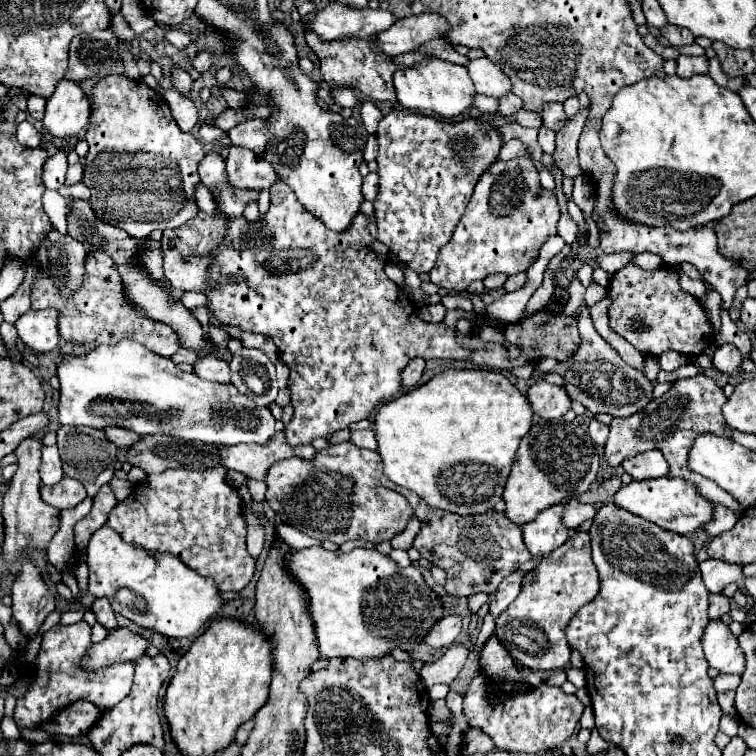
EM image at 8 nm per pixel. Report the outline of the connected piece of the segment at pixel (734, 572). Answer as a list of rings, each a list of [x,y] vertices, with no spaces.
[[[716,559],[702,561],[700,571],[702,571],[702,581],[710,593],[722,593],[726,585],[736,583],[742,577],[742,567]]]

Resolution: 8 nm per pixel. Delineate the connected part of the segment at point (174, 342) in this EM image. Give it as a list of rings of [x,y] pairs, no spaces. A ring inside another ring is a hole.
[[[88,253],[86,257],[86,283],[84,287],[64,303],[64,297],[60,295],[58,287],[42,275],[32,283],[32,309],[44,309],[54,307],[58,311],[58,325],[60,325],[60,337],[68,343],[88,343],[98,341],[102,343],[116,343],[120,339],[134,339],[146,345],[150,351],[172,357],[180,349],[180,337],[172,331],[172,327],[164,323],[156,323],[152,319],[138,317],[122,299],[122,283],[120,275],[116,271],[116,265],[112,263],[110,255],[104,253]]]

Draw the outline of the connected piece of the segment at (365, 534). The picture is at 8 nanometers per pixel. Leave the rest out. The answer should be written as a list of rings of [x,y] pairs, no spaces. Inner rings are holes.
[[[340,443],[318,451],[314,461],[290,457],[274,463],[266,477],[266,499],[276,517],[300,533],[336,545],[352,539],[376,545],[400,533],[414,513],[410,503],[400,493],[382,487],[380,479],[380,455],[376,451],[360,449],[354,443]]]

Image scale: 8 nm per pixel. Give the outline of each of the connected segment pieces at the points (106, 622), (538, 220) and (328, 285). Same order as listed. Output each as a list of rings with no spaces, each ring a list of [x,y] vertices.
[[[94,599],[94,603],[92,603],[90,609],[94,611],[96,621],[98,621],[100,625],[108,627],[110,631],[116,629],[116,615],[114,615],[114,611],[112,611],[108,599]]]
[[[520,157],[512,161],[496,161],[474,187],[474,195],[466,207],[466,213],[462,215],[460,223],[454,227],[452,239],[440,249],[434,269],[430,271],[430,281],[438,287],[446,289],[458,289],[466,291],[472,281],[484,279],[488,273],[506,273],[516,275],[520,271],[526,271],[530,261],[538,255],[542,243],[548,235],[556,233],[556,223],[560,217],[560,207],[556,201],[556,195],[552,191],[546,191],[540,185],[538,169],[534,167],[530,157]]]
[[[274,183],[270,187],[270,197],[272,197],[270,211],[266,215],[258,217],[258,221],[246,223],[244,217],[230,217],[228,219],[228,233],[224,237],[224,245],[218,247],[216,251],[212,251],[214,261],[210,265],[210,285],[214,287],[214,291],[208,295],[208,299],[210,299],[210,309],[216,313],[216,317],[222,323],[236,325],[236,327],[242,327],[244,331],[262,333],[262,335],[270,337],[274,341],[274,345],[278,347],[278,353],[280,353],[282,361],[290,367],[290,371],[292,371],[290,373],[290,389],[292,389],[294,417],[288,423],[288,427],[284,427],[284,435],[286,435],[290,445],[306,445],[306,443],[312,443],[318,437],[328,439],[336,431],[346,429],[350,423],[368,419],[376,411],[376,407],[380,405],[382,399],[392,401],[398,395],[402,369],[414,357],[422,357],[422,359],[468,359],[470,351],[462,349],[456,343],[454,329],[446,329],[442,323],[424,323],[424,321],[420,321],[418,315],[416,315],[416,307],[412,303],[410,303],[410,309],[408,309],[406,293],[394,281],[390,281],[386,277],[386,273],[384,273],[384,267],[388,265],[388,247],[378,243],[370,235],[370,231],[368,231],[370,219],[364,213],[354,215],[350,227],[344,233],[338,233],[338,231],[330,231],[328,227],[324,227],[320,223],[320,219],[314,219],[314,215],[296,199],[294,191],[286,183]]]

